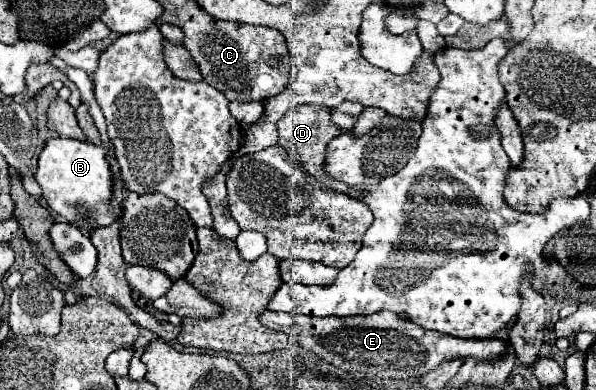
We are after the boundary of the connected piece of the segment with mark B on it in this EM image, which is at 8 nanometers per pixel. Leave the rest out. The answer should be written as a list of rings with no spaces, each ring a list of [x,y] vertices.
[[[55,137],[49,139],[41,151],[39,169],[35,173],[47,205],[59,215],[61,221],[79,227],[87,237],[91,237],[95,229],[115,223],[115,215],[111,213],[113,173],[109,161],[105,159],[105,151],[105,147],[97,147],[87,141]]]

